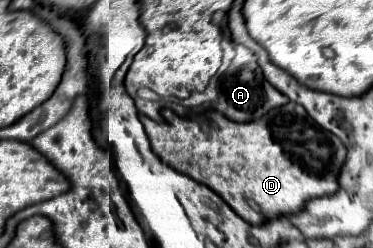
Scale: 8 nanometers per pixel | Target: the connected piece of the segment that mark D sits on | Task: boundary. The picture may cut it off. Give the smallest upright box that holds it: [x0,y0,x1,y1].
[141,103,347,225]

